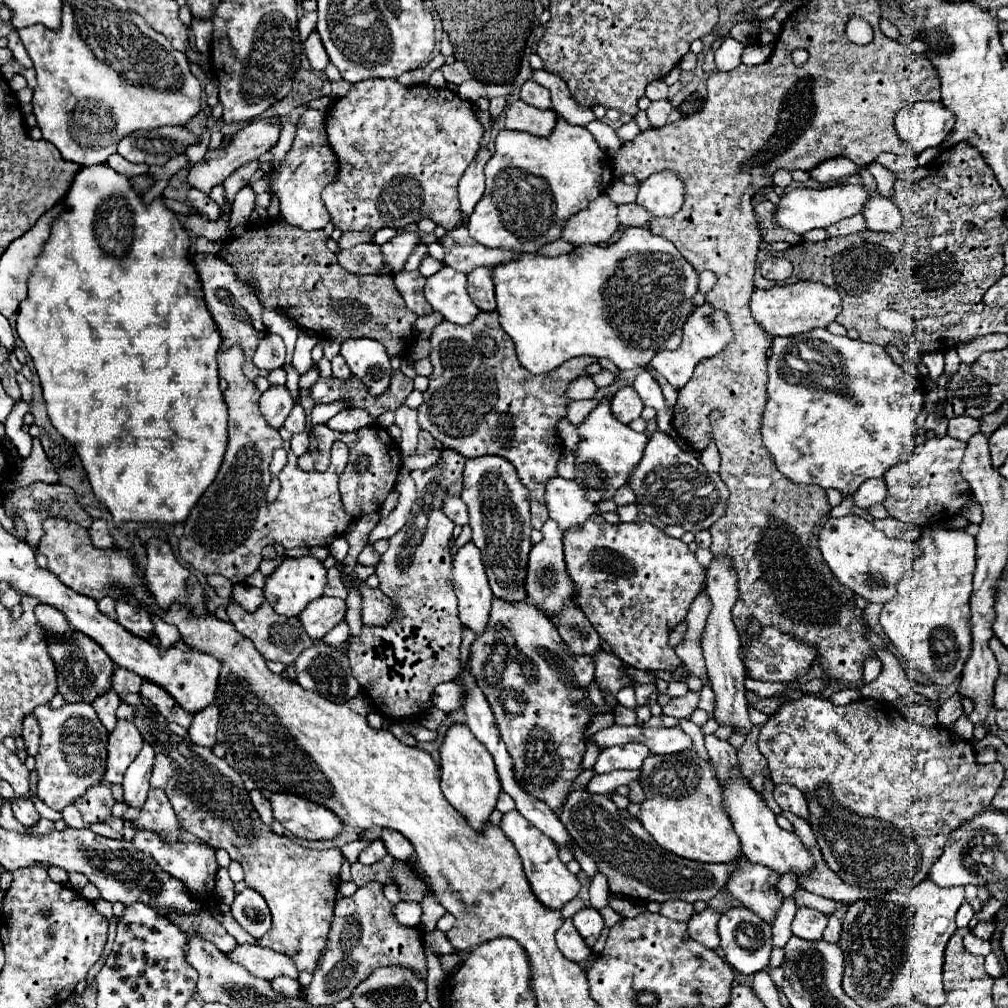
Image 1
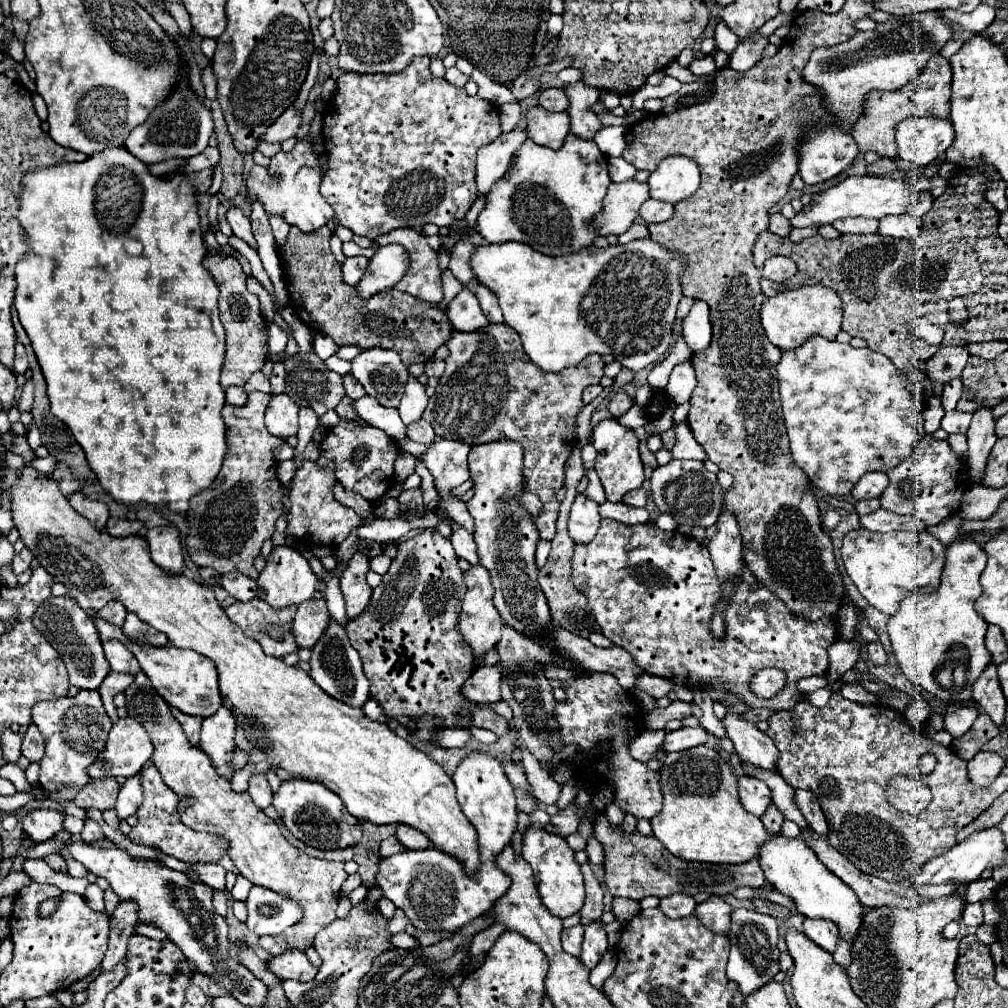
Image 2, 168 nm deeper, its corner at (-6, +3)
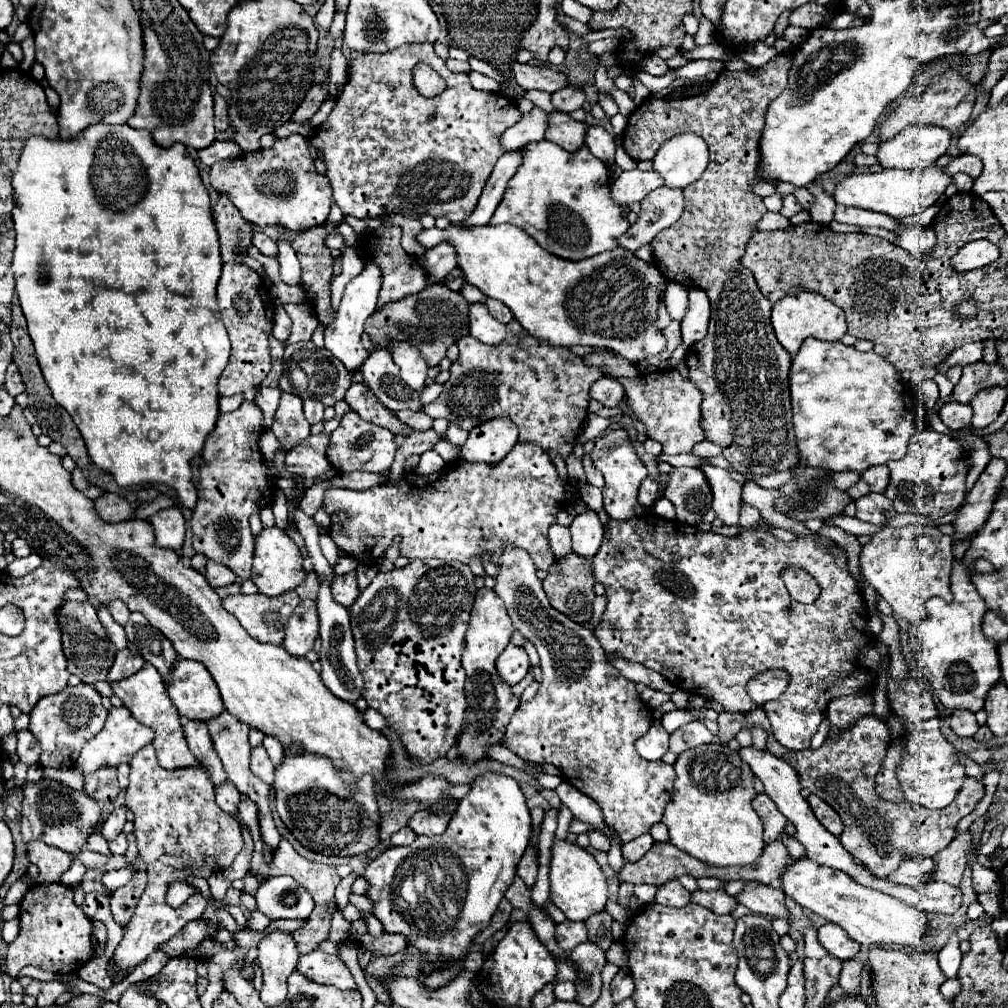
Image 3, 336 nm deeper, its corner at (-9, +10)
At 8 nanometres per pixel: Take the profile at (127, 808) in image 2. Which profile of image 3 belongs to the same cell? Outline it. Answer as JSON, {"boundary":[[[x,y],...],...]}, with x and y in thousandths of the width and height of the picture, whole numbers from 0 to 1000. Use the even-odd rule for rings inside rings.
{"boundary":[[[121,799],[121,801],[113,803],[113,805],[107,809],[107,813],[103,814],[103,818],[101,818],[101,828],[103,828],[105,834],[113,832],[113,830],[121,824],[121,820],[123,820],[123,816],[125,816],[125,805],[127,805],[125,799]]]}

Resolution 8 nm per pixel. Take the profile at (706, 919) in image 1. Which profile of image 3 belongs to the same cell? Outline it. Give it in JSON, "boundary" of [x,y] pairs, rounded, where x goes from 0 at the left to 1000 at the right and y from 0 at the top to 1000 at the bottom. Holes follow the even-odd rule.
{"boundary":[[[716,882],[714,884],[688,884],[687,894],[708,904],[710,908],[724,908],[732,898],[732,894]]]}

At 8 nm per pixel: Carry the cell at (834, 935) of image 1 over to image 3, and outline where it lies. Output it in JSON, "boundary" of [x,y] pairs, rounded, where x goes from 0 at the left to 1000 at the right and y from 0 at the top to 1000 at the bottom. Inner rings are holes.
{"boundary":[[[839,951],[835,955],[835,965],[833,965],[833,979],[837,985],[851,985],[853,981],[853,965],[857,957],[851,951]]]}

